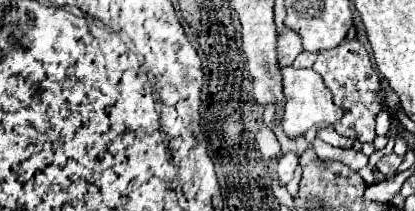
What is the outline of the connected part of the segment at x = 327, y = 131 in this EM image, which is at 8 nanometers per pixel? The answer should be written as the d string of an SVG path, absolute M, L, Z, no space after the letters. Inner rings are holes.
M328 126L328 128L322 128L318 130L316 138L320 138L322 142L328 142L330 146L340 146L340 148L352 148L352 140L346 140L346 136L340 136L334 126Z

